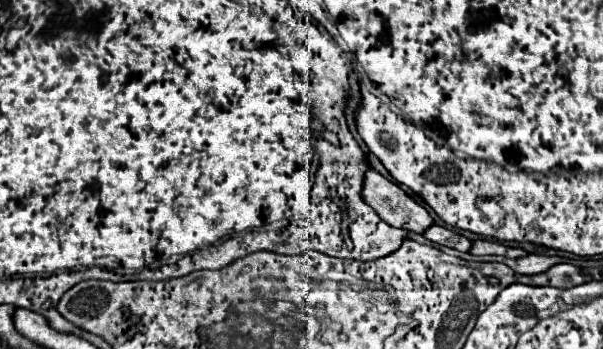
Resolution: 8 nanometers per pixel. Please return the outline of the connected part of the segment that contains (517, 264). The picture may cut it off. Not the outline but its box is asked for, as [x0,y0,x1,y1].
[504,255,564,275]

